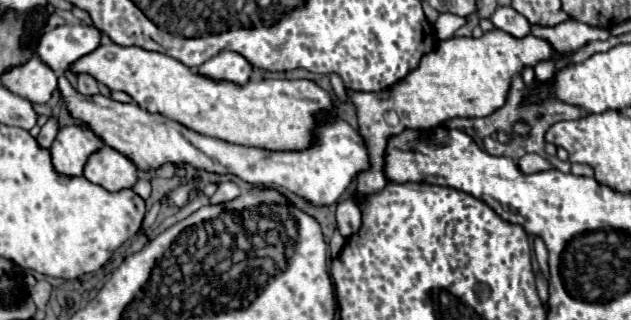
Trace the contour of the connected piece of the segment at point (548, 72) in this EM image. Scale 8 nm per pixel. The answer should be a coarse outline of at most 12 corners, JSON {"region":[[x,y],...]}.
{"region":[[542,61],[534,67],[538,83],[554,78],[555,62]]}

